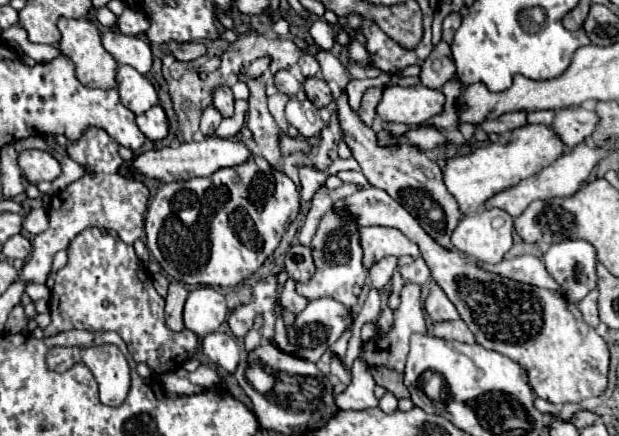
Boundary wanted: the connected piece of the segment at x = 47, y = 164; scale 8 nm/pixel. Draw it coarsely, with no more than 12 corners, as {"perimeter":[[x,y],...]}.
{"perimeter":[[22,151],[18,163],[32,185],[54,181],[60,163],[48,151]]}

